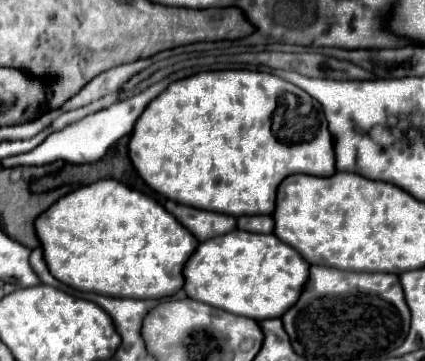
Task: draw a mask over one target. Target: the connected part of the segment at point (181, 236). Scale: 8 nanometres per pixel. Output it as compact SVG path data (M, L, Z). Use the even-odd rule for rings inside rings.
M115 179L97 181L63 195L35 219L35 233L41 241L43 259L57 281L83 293L133 299L163 299L179 291L183 287L185 259L197 247L197 239L193 239L193 235L189 235L189 231L185 231L155 199Z

